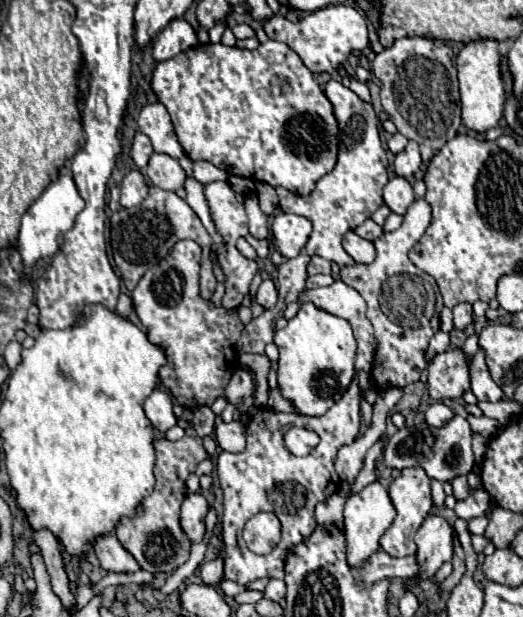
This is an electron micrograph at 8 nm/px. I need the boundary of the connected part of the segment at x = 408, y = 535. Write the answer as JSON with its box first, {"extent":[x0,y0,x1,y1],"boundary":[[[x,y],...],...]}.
{"extent":[380,468,432,556],"boundary":[[[404,468],[400,472],[400,476],[396,480],[392,480],[390,488],[390,498],[394,502],[396,508],[396,518],[392,522],[392,526],[386,530],[386,534],[380,540],[380,546],[390,554],[390,556],[412,556],[416,554],[418,546],[414,542],[414,534],[420,528],[420,524],[424,522],[424,518],[428,516],[430,508],[432,508],[432,496],[430,496],[430,478],[422,468]]]}

